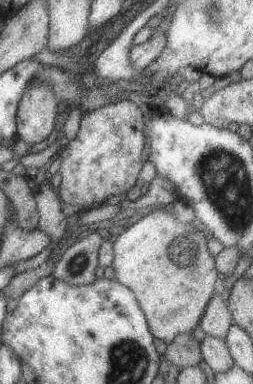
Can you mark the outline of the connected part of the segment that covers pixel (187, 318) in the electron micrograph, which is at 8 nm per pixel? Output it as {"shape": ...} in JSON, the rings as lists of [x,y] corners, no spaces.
{"shape":[[[162,207],[144,216],[122,232],[113,242],[114,268],[117,281],[129,287],[145,313],[150,331],[160,341],[171,344],[178,334],[192,332],[198,325],[212,296],[219,291],[222,276],[217,270],[215,257],[208,250],[207,237],[197,223],[182,223],[169,207]]]}

